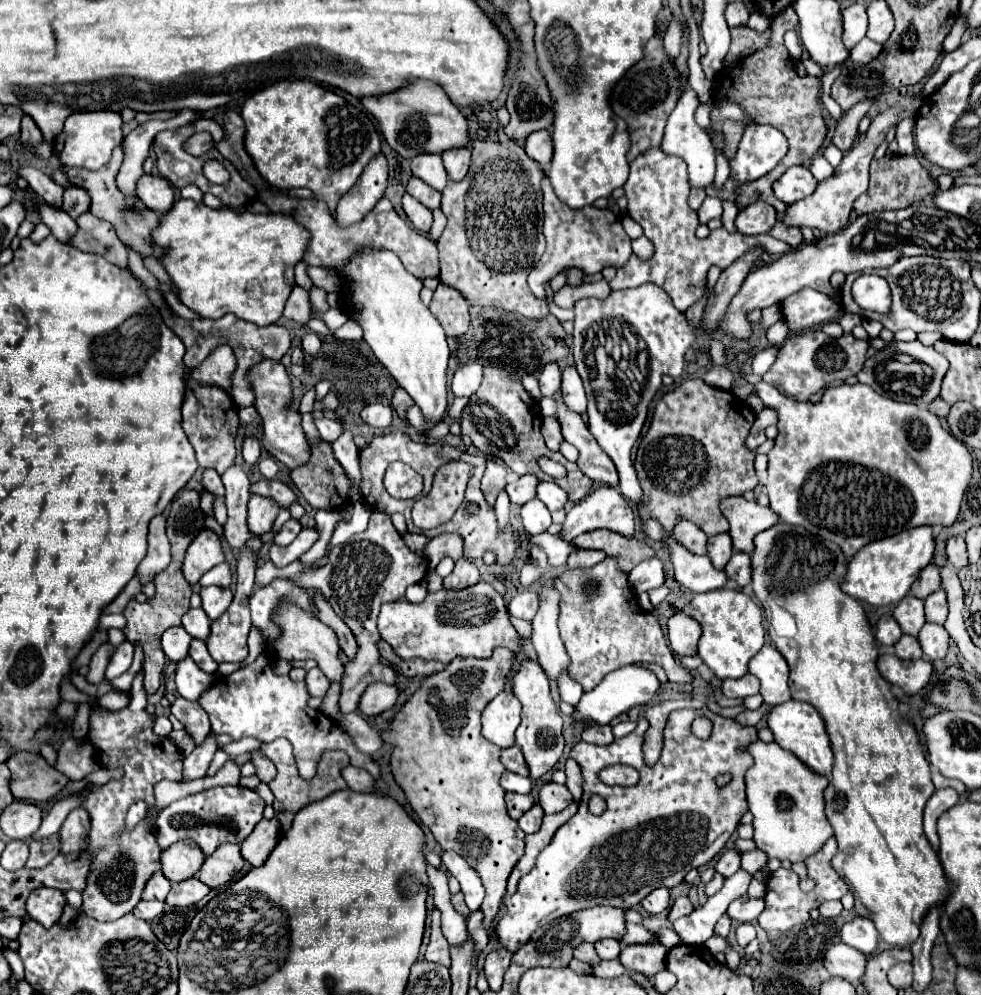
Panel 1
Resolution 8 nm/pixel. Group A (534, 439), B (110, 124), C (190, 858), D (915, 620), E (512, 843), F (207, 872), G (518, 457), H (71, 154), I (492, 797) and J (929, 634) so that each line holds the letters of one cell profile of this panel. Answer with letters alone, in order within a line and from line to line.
A G
B H
C
D
E I
F
J

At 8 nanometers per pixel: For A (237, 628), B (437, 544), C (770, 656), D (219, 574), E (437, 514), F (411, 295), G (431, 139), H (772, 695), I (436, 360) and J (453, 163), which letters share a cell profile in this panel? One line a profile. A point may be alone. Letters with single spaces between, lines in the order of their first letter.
A
B
C H
D
E
F I
G
J

